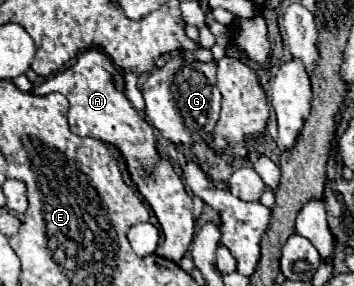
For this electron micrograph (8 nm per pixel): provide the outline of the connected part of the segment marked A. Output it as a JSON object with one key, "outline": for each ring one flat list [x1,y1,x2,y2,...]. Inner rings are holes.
{"outline":[[88,49,84,51,76,65,60,71,58,75,48,77,44,83,34,87,36,95,48,95,48,93,62,93,72,107,70,115,70,129,72,133,80,137,96,137,104,143,116,145,120,153,124,155,128,163,130,177,134,179,138,191,146,199,146,203,152,207,152,211,158,217,158,223,164,233,162,245,156,249,158,255,180,263,184,257,188,245,192,243,194,237,194,215,192,215,192,199,184,189,182,179,174,173,172,165,164,159,160,159,156,151,156,141,154,141,154,131,146,123,146,119,130,105,130,101,124,97,122,91,118,91,112,83,116,69,110,63,110,59,98,51,98,49]]}

